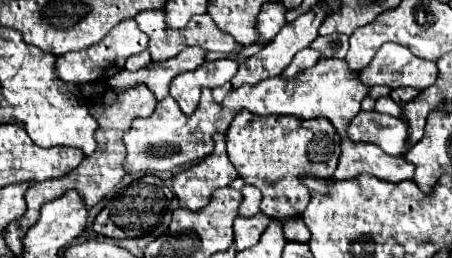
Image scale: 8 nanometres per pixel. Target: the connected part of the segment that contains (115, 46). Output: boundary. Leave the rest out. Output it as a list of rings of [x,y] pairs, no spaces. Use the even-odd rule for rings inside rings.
[[[126,19],[126,21],[120,21],[98,45],[92,45],[88,49],[66,53],[66,55],[58,57],[56,71],[58,71],[58,77],[64,79],[66,83],[86,83],[86,81],[110,79],[112,75],[116,75],[116,69],[122,71],[122,67],[130,55],[144,51],[146,45],[148,45],[148,35],[138,29],[134,19]],[[64,57],[70,57],[70,59],[64,59]]]

